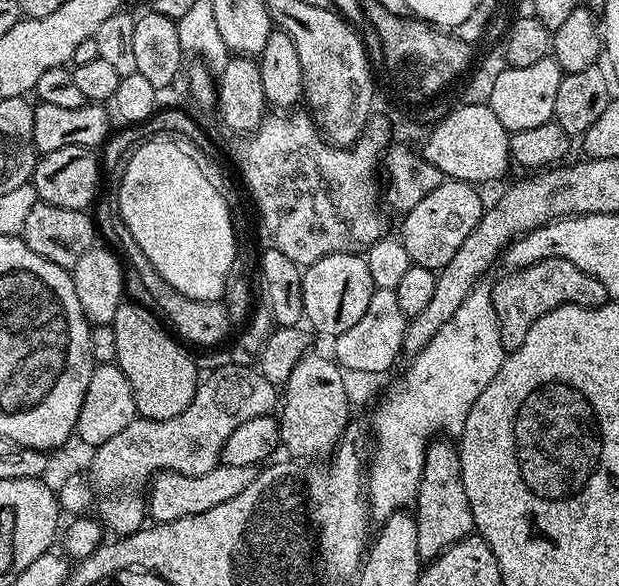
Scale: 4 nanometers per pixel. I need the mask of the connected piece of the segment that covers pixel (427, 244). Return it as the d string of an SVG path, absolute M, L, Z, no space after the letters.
M444 178L438 190L426 194L418 206L403 213L398 238L406 246L406 254L410 254L413 264L439 270L447 266L454 254L458 254L458 246L470 238L470 230L478 226L486 211L486 204L480 201L476 192L479 191L465 180Z

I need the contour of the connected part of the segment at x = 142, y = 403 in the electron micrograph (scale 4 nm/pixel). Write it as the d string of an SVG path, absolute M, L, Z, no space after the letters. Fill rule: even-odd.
M121 302L111 326L118 345L117 366L126 374L130 390L134 390L137 417L146 420L178 418L190 402L194 402L198 375L193 353L165 325L151 307Z

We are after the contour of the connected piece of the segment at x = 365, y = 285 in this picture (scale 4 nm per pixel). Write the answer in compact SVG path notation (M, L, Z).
M335 252L318 258L318 262L303 269L300 281L307 327L313 333L321 332L329 338L341 336L354 326L354 322L358 322L358 318L362 318L362 314L366 314L366 306L370 306L372 293L377 289L370 278L370 266L366 266L364 256L354 252Z

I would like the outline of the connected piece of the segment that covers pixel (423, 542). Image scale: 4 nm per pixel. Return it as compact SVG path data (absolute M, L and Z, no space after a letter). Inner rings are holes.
M437 438L429 444L414 501L414 515L418 526L418 554L424 562L436 559L447 548L465 540L474 532L466 486L462 486L460 454L455 443L447 442L452 443L447 439Z

